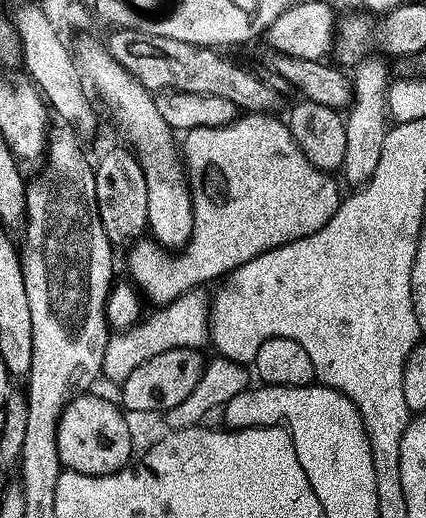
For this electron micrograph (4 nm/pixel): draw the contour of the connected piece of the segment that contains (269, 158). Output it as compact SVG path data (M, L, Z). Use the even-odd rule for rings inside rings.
M241 113L234 121L225 126L216 128L194 128L187 131L182 138L182 166L186 171L186 179L192 192L192 211L194 212L194 228L192 229L192 238L179 251L177 258L171 258L169 251L161 246L155 240L136 240L131 243L132 251L128 254L128 270L132 273L131 281L137 291L145 299L147 297L152 302L157 302L157 307L167 306L175 298L183 296L188 291L195 291L200 288L203 282L215 283L217 280L223 279L225 276L237 270L242 264L246 264L250 260L254 260L254 256L258 256L262 252L272 250L276 246L285 246L288 242L293 242L299 238L308 238L314 232L318 232L330 220L330 216L334 216L334 212L338 212L342 201L342 193L340 194L341 183L335 182L333 175L326 170L319 170L310 162L308 157L301 152L299 144L294 140L294 136L288 131L288 123L283 117L278 117L275 113Z

